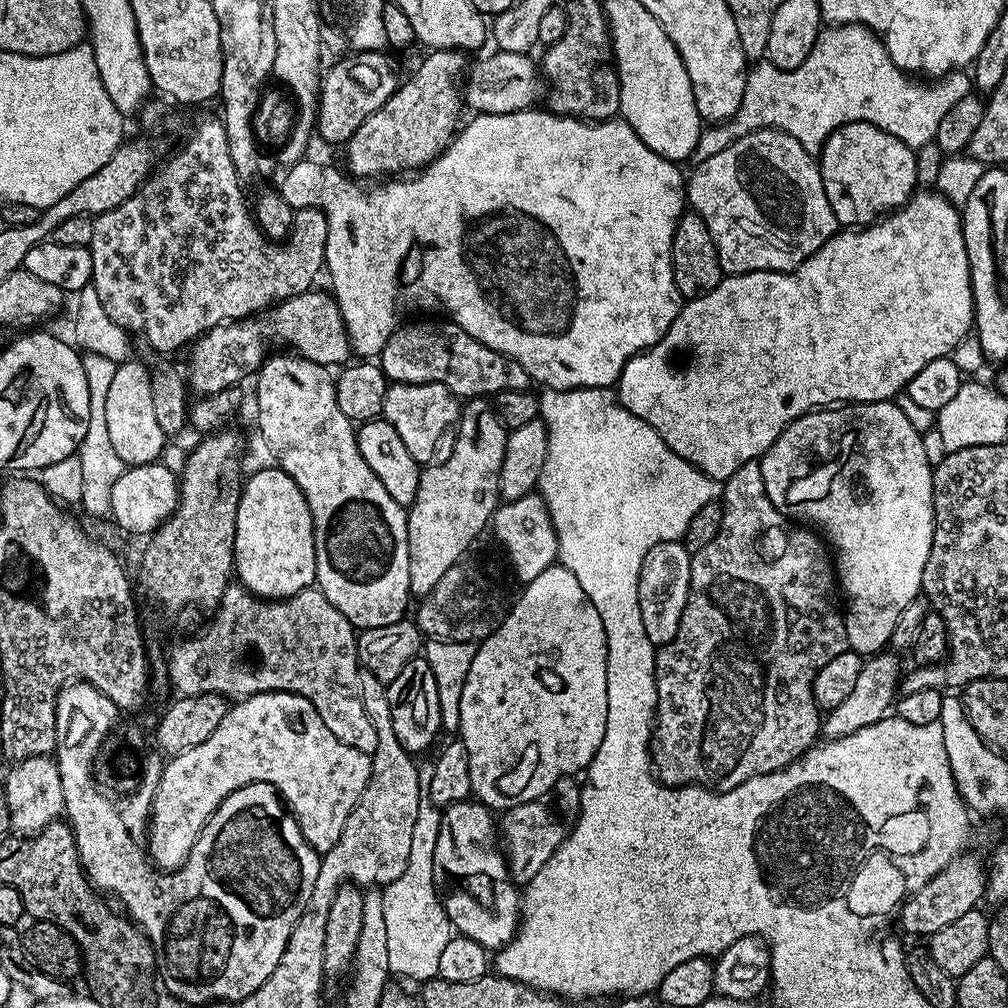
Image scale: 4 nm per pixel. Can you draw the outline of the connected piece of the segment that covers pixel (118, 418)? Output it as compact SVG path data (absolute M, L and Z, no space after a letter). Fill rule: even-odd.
M136 360L117 363L114 378L106 390L106 426L118 458L126 466L152 464L161 459L166 437L158 418L154 418L154 394L149 365Z

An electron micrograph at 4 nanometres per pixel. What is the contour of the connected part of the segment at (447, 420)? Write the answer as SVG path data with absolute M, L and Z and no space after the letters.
M392 382L386 390L383 419L394 426L394 430L398 430L398 438L402 438L406 450L410 450L416 461L424 466L435 457L432 455L435 454L444 431L448 427L449 431L459 421L461 411L461 401L446 386Z

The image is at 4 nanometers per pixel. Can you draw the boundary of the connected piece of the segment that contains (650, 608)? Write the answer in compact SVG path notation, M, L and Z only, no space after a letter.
M679 540L674 542L658 542L646 554L642 562L642 570L638 578L638 606L642 610L642 627L646 629L646 638L657 646L668 644L674 634L678 634L678 622L682 622L682 610L686 610L686 602L690 594L690 570L692 569L693 553L684 549Z

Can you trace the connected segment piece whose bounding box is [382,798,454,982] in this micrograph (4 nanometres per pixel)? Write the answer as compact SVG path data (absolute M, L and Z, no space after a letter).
M427 798L420 799L418 819L414 821L414 838L410 838L410 858L406 870L402 870L402 878L394 878L394 882L390 882L383 889L382 915L386 918L386 958L389 973L396 975L397 972L408 980L416 980L415 982L435 980L439 977L438 961L446 942L450 942L454 935L452 923L446 914L434 878L434 846L438 842L441 815L441 809L433 806Z

